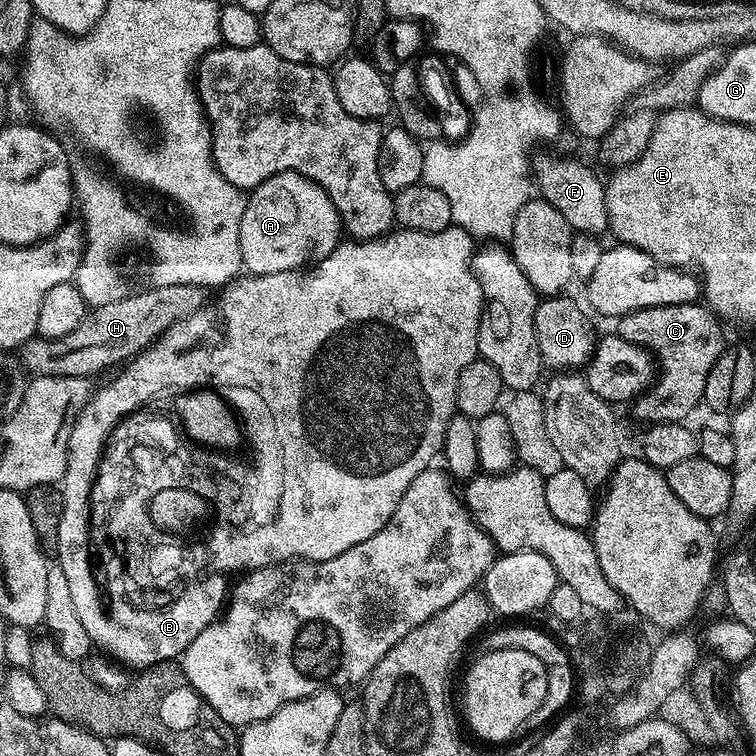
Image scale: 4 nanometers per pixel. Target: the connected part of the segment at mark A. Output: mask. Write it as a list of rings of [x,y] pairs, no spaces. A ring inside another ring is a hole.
[[[297,172],[274,174],[251,189],[242,214],[240,245],[243,271],[261,276],[295,272],[317,260],[325,260],[342,240],[342,225],[334,202],[312,180]]]

